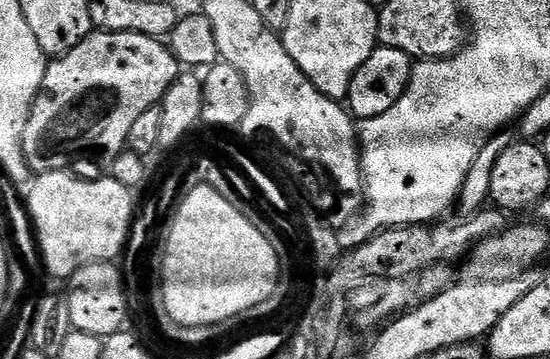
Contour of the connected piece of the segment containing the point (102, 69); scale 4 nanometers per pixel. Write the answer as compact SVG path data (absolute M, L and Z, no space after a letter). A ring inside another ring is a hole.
M89 33L82 43L78 43L78 47L49 60L40 93L34 99L26 119L26 131L22 139L29 170L36 175L51 173L53 169L67 170L68 161L75 157L89 157L104 167L111 166L118 155L125 152L130 126L143 113L159 106L160 100L181 72L180 62L163 40L141 33Z

